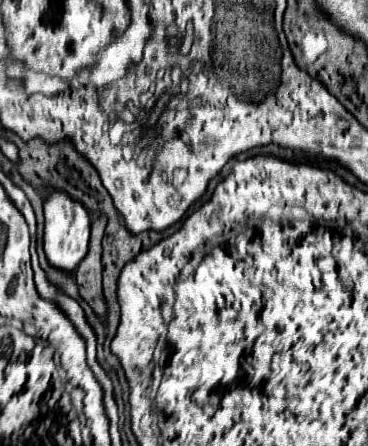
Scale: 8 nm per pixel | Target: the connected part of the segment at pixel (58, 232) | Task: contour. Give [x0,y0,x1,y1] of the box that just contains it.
[44,191,90,273]

